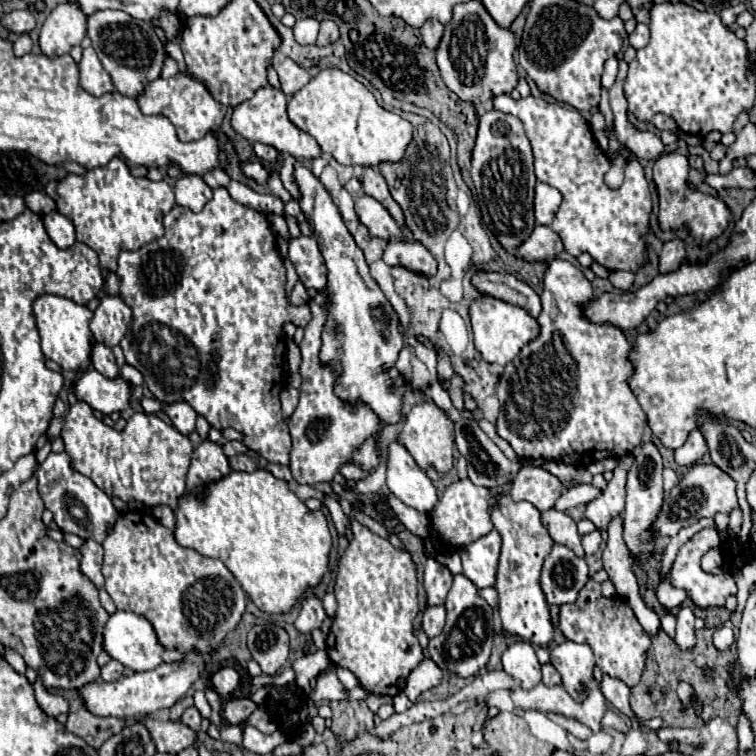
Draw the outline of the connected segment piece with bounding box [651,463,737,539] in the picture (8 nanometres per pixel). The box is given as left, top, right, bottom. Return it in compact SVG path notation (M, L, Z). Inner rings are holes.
M695 463L691 465L681 481L665 493L663 507L657 515L657 519L651 525L653 537L675 537L681 527L689 527L697 523L701 517L713 517L715 513L731 513L737 507L737 495L735 495L735 481L721 471L713 463Z

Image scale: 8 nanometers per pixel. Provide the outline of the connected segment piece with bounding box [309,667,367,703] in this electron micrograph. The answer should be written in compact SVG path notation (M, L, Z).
M329 667L327 671L323 671L319 677L317 677L317 683L315 683L315 689L309 693L309 697L319 703L323 699L329 699L329 701L341 701L341 699L363 699L367 697L367 691L359 685L353 689L353 693L345 693L343 685L339 683L337 679L337 673L335 673L335 667Z

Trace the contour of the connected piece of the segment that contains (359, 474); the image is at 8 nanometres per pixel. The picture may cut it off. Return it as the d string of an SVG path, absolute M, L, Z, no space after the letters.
M355 463L343 465L343 469L341 469L339 473L341 473L345 479L369 479L369 477L371 477L369 471L365 471L363 467L359 467L359 465L355 465Z

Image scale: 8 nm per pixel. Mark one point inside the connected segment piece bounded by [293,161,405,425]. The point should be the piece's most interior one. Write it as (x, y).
(361, 339)

